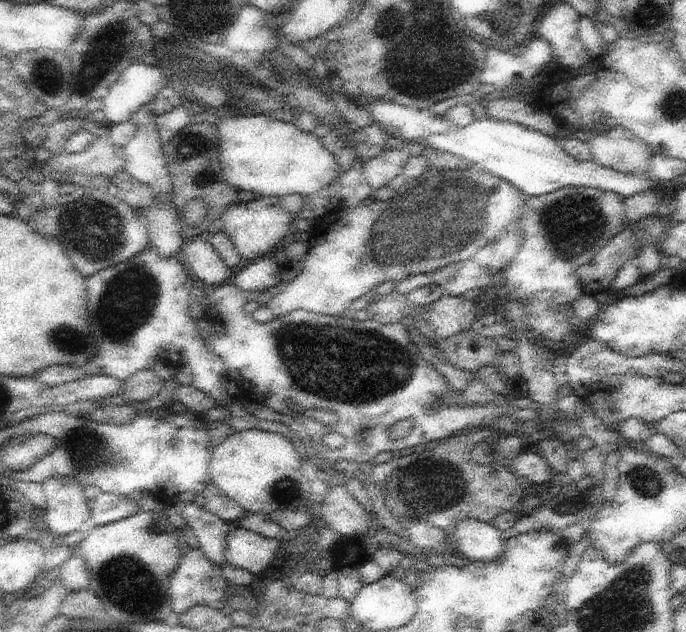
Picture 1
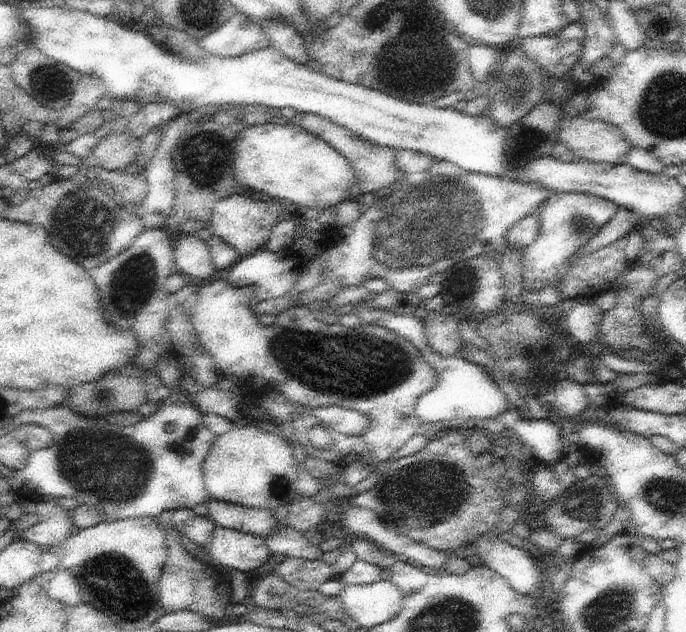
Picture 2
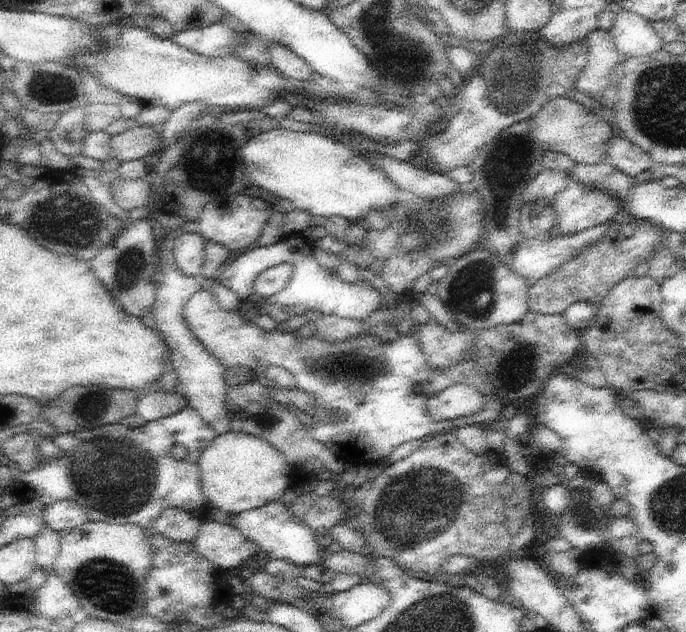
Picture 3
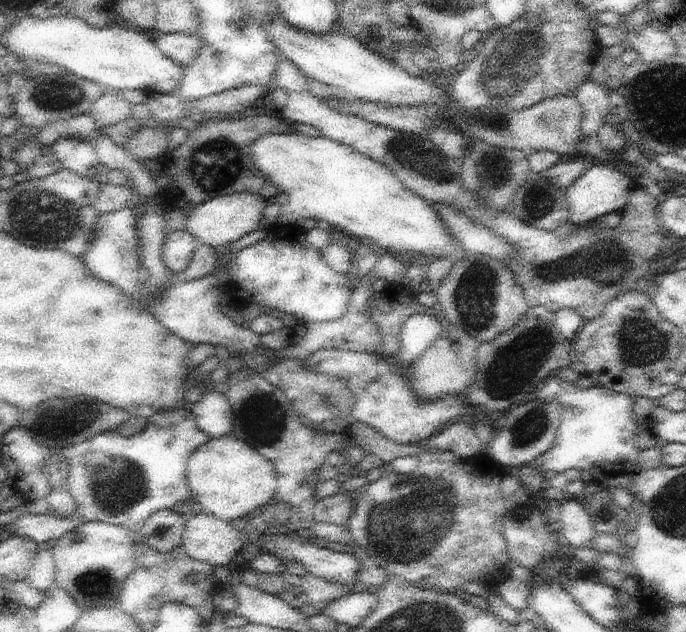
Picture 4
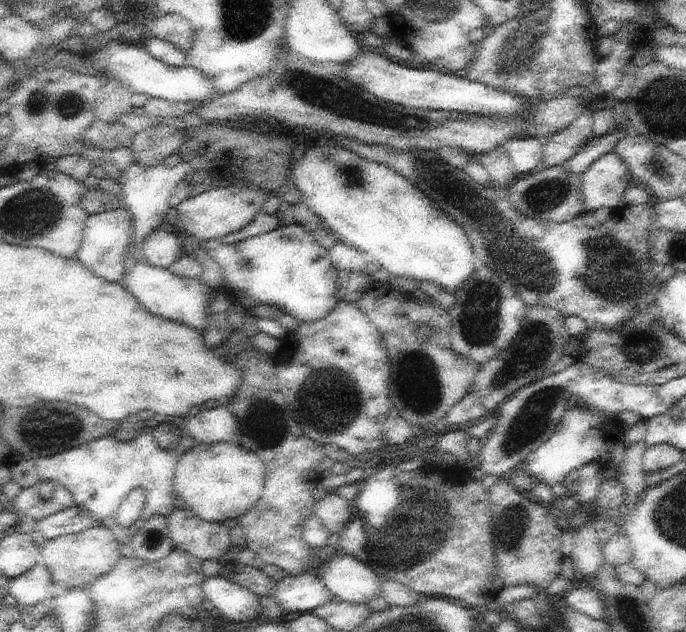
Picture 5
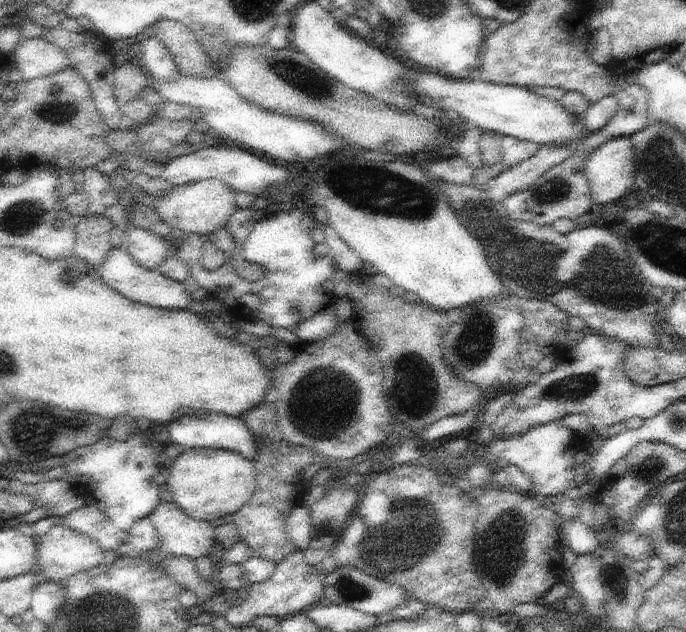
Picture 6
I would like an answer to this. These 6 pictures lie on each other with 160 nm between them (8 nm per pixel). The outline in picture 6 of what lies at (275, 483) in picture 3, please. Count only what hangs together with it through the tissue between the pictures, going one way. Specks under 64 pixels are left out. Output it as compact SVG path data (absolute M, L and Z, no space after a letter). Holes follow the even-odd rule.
M196 447L185 450L170 467L167 487L188 516L199 521L216 520L238 512L257 489L255 462L239 452Z

